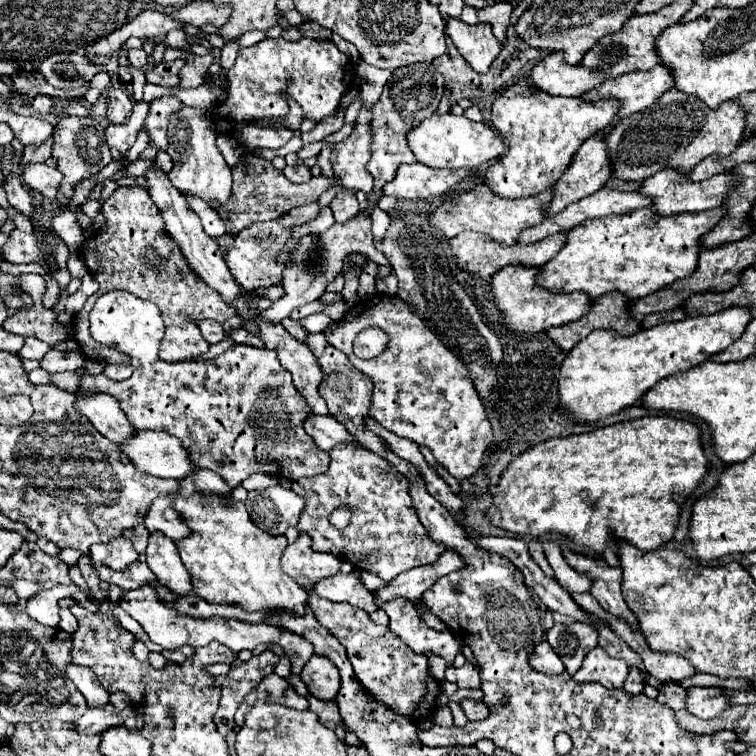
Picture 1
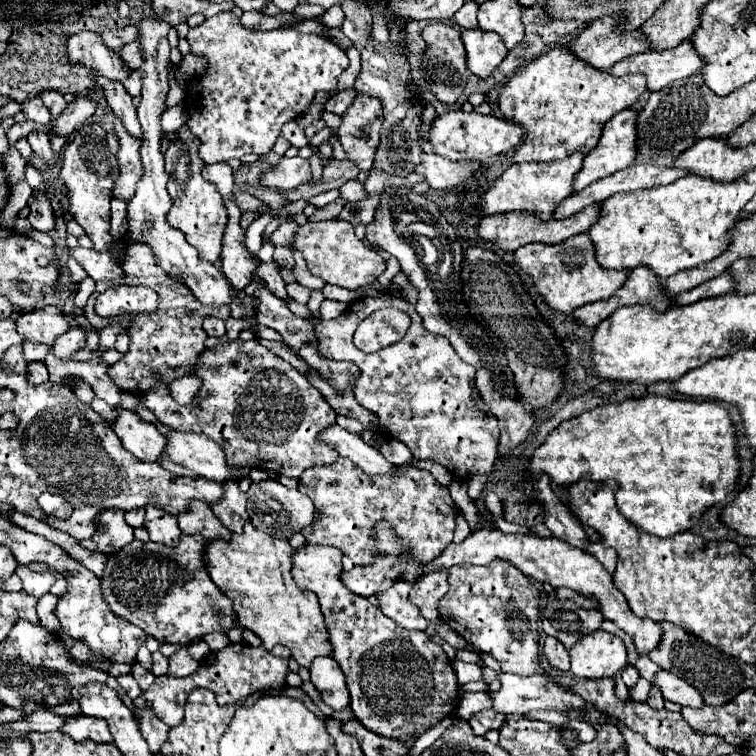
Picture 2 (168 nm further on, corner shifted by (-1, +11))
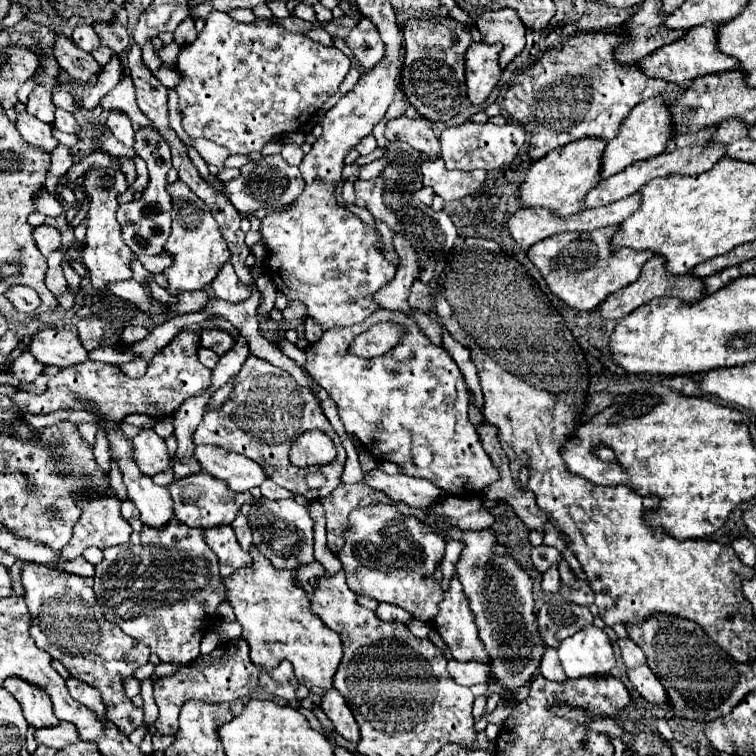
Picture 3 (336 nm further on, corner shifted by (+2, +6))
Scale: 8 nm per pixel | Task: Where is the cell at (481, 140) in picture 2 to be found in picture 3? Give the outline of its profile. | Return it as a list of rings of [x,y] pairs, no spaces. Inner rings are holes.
[[[465,121],[463,125],[447,127],[441,133],[441,159],[445,161],[447,169],[461,169],[461,171],[499,169],[501,165],[509,165],[515,159],[523,143],[525,143],[525,129],[521,125],[513,123],[493,125],[493,123]]]

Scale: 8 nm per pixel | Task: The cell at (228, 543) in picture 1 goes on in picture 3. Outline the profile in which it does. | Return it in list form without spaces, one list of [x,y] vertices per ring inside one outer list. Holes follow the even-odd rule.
[[[251,545],[249,555],[253,557],[251,565],[223,577],[223,585],[227,589],[227,601],[243,627],[243,639],[251,647],[251,661],[265,669],[273,669],[279,661],[287,659],[295,669],[297,681],[315,695],[321,695],[331,687],[343,657],[339,635],[323,625],[319,615],[311,611],[309,593],[295,585],[291,569],[275,569],[271,561],[261,555],[257,545]]]

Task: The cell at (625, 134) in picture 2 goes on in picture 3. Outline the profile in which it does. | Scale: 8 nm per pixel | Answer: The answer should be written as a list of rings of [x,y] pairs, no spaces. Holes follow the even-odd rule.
[[[651,97],[647,101],[641,101],[623,119],[617,137],[607,143],[601,157],[601,179],[609,179],[611,175],[619,173],[621,169],[637,161],[645,161],[649,157],[663,153],[669,141],[671,141],[671,121],[667,121],[667,103],[661,97]]]

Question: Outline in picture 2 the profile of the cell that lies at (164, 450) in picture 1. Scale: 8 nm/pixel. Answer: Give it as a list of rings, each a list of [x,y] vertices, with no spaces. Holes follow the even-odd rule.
[[[170,432],[166,436],[166,448],[170,458],[198,476],[206,476],[214,482],[238,482],[248,478],[246,468],[232,468],[226,462],[222,448],[204,434]]]

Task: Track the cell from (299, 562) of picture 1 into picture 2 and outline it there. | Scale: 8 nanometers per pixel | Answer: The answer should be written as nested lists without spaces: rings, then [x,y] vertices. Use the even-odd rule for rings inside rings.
[[[306,544],[292,556],[292,576],[296,584],[302,590],[314,592],[320,600],[326,630],[330,634],[330,642],[334,646],[332,658],[338,662],[346,676],[346,684],[350,690],[350,706],[358,722],[368,728],[370,732],[378,732],[378,736],[402,740],[408,744],[414,744],[414,738],[434,728],[440,720],[452,716],[460,704],[458,696],[458,680],[454,676],[452,664],[442,650],[440,644],[436,644],[430,636],[424,632],[406,632],[404,628],[398,628],[390,618],[386,618],[380,608],[372,606],[366,598],[350,592],[342,580],[342,552],[332,546],[312,546]]]

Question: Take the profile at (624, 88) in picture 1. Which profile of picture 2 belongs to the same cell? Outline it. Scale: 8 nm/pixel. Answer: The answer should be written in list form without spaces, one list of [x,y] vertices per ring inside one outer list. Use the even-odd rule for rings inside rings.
[[[690,38],[674,48],[666,48],[662,52],[644,52],[634,54],[622,60],[622,68],[626,72],[640,72],[648,78],[648,90],[662,90],[670,86],[674,80],[688,78],[702,68],[702,56],[694,52],[694,44]]]

